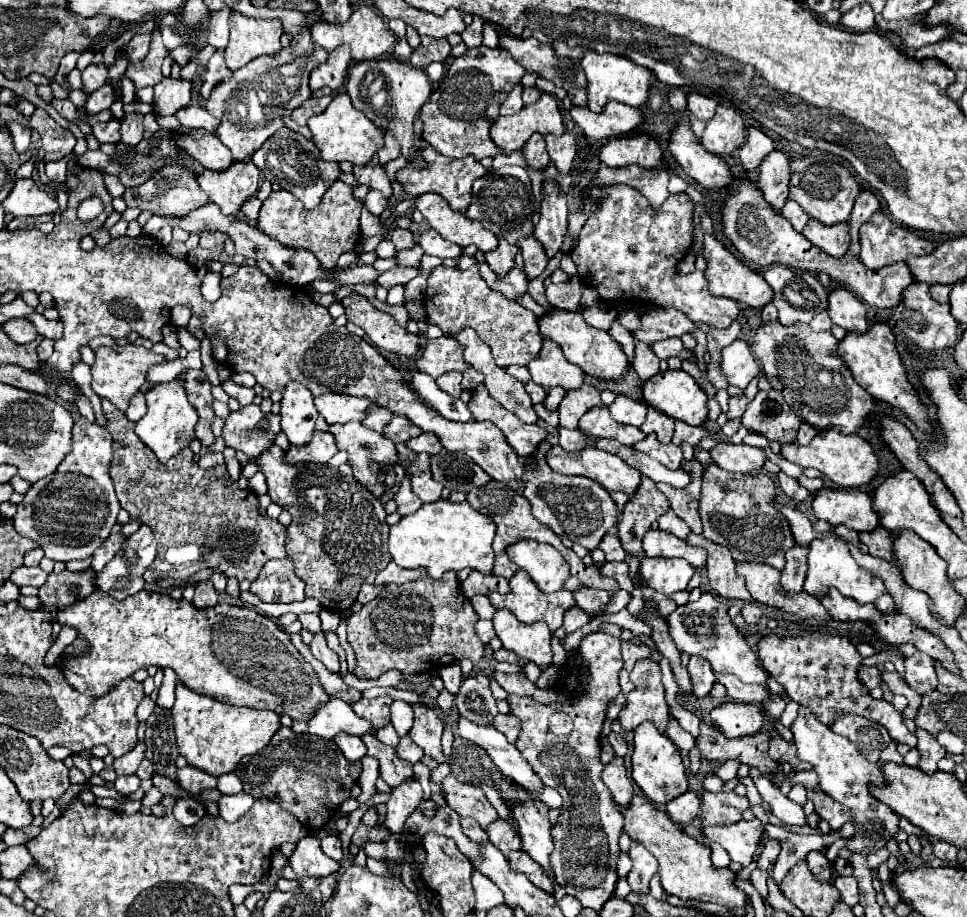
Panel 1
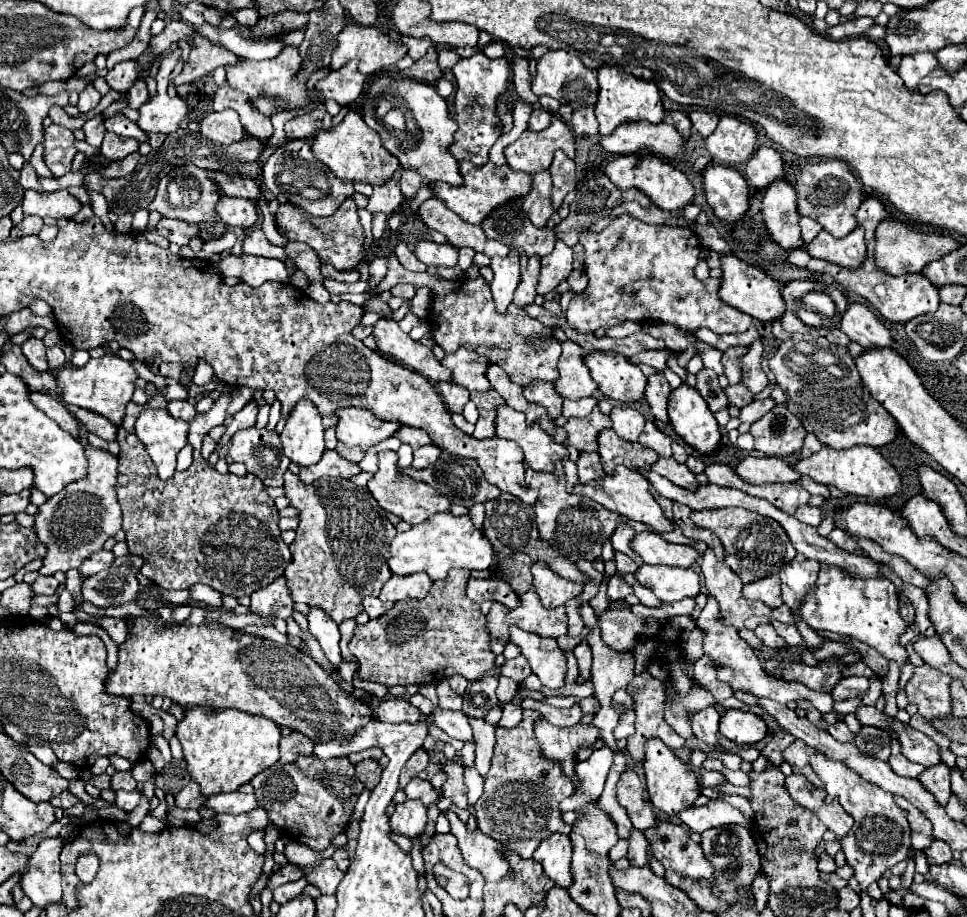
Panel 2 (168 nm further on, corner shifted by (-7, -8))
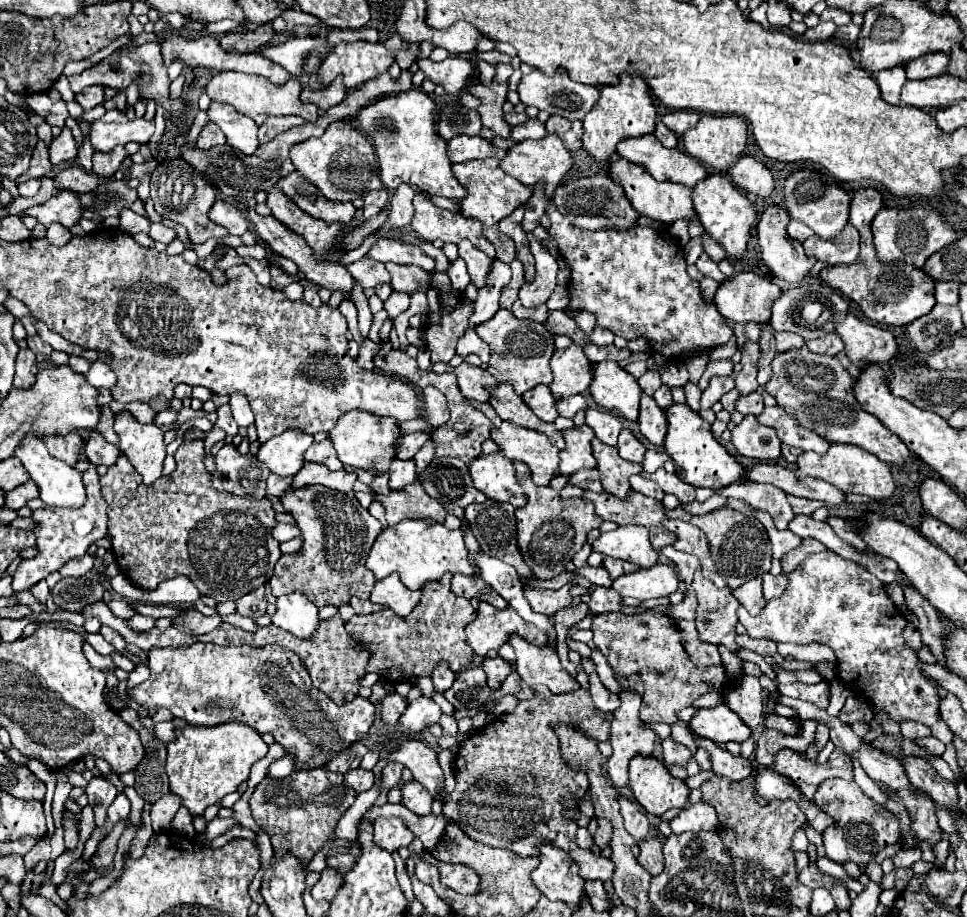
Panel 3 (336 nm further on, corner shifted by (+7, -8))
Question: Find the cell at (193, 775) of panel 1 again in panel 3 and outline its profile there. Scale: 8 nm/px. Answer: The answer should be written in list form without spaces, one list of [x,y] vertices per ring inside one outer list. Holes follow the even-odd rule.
[[[164,794],[158,802],[152,804],[150,820],[152,820],[154,832],[166,832],[170,828],[170,822],[178,812],[180,804],[182,804],[180,796],[174,796],[174,794]]]

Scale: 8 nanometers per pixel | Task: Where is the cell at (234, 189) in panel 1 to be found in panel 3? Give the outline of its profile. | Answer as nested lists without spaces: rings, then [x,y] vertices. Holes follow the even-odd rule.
[[[218,200],[212,210],[210,210],[210,220],[224,226],[228,230],[228,234],[236,234],[236,236],[242,236],[244,232],[250,230],[250,224],[244,216],[244,212],[240,212],[236,206],[228,204],[228,202],[222,202]]]

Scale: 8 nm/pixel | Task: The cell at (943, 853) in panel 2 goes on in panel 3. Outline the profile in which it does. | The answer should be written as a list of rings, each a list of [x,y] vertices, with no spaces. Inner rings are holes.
[[[908,848],[908,850],[900,850],[898,854],[894,854],[892,856],[892,862],[894,862],[894,866],[896,868],[910,868],[914,862],[918,862],[920,860],[920,848]]]

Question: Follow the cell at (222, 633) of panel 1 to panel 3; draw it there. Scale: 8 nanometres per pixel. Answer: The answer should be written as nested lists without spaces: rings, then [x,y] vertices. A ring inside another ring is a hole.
[[[192,644],[192,646],[182,646],[182,648],[152,648],[150,650],[150,680],[146,680],[144,684],[132,688],[130,696],[140,704],[140,706],[146,706],[146,708],[168,708],[176,718],[182,718],[186,720],[188,724],[194,724],[194,726],[218,726],[218,724],[226,724],[230,720],[234,722],[242,722],[242,724],[248,724],[250,728],[254,728],[258,734],[272,734],[274,740],[278,744],[282,744],[286,748],[286,752],[296,760],[296,768],[320,768],[324,764],[328,764],[334,756],[338,756],[344,748],[348,748],[352,742],[358,742],[362,740],[372,722],[374,722],[374,714],[376,714],[376,708],[374,704],[370,704],[370,700],[356,696],[352,702],[348,702],[346,706],[336,706],[326,694],[322,692],[314,692],[312,688],[312,680],[310,680],[310,674],[306,670],[306,666],[302,664],[302,660],[298,658],[298,654],[290,652],[288,648],[282,648],[278,644],[270,644],[270,646],[262,646],[262,648],[254,648],[254,646],[216,646],[216,644]]]

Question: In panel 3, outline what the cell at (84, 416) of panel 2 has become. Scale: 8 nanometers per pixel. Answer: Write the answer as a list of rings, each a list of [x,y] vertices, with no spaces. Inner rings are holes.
[[[92,432],[92,434],[90,434],[90,440],[86,442],[84,452],[86,452],[86,458],[88,458],[94,466],[98,466],[98,464],[114,466],[116,460],[118,460],[118,456],[120,456],[118,448],[116,448],[114,444],[108,444],[108,442],[104,440],[104,436],[98,434],[98,432]]]

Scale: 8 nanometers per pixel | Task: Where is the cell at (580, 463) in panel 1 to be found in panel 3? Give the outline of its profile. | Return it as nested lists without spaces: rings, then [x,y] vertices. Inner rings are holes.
[[[584,492],[584,500],[594,502],[596,514],[602,520],[616,522],[618,526],[638,524],[638,526],[648,528],[650,542],[656,550],[662,550],[664,546],[674,544],[672,532],[664,530],[662,526],[662,518],[666,516],[662,502],[646,498],[638,492],[630,492],[628,500],[620,500],[616,496],[610,496],[608,492],[602,492],[602,494]]]

